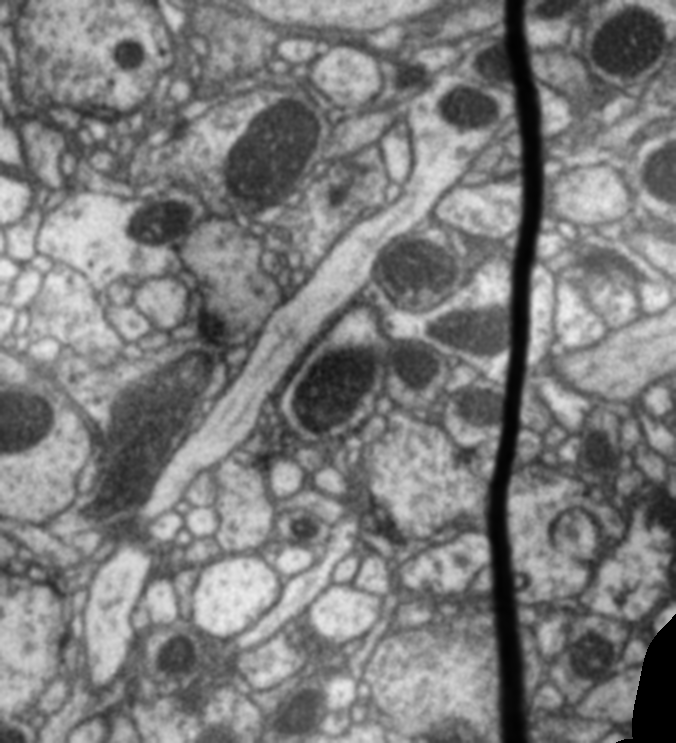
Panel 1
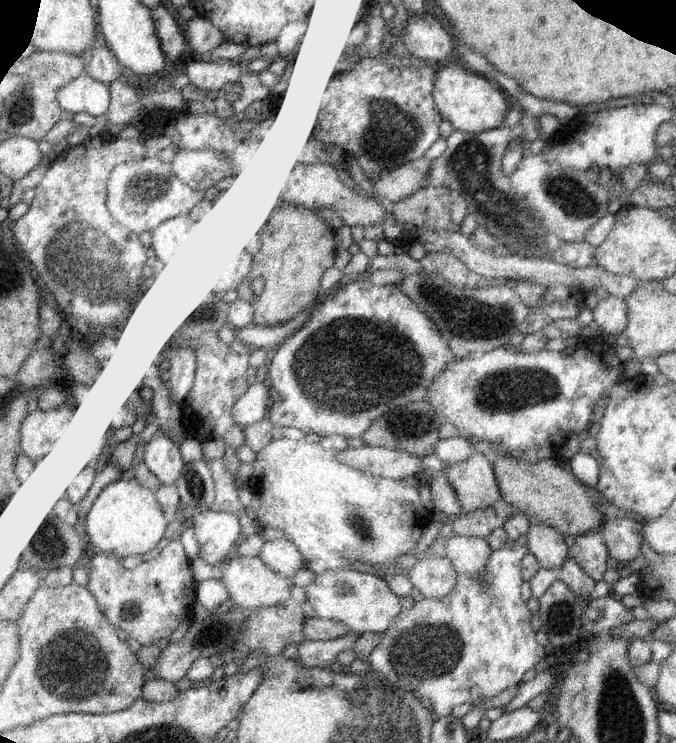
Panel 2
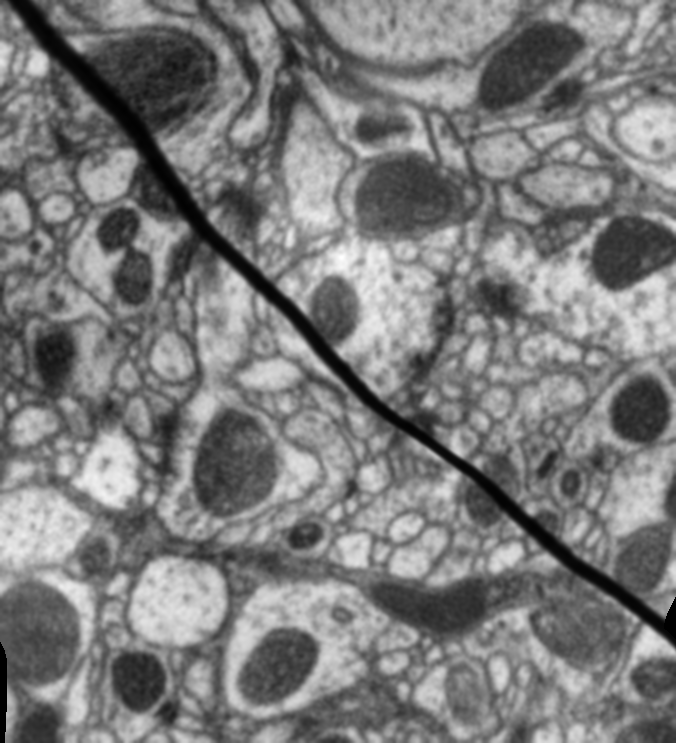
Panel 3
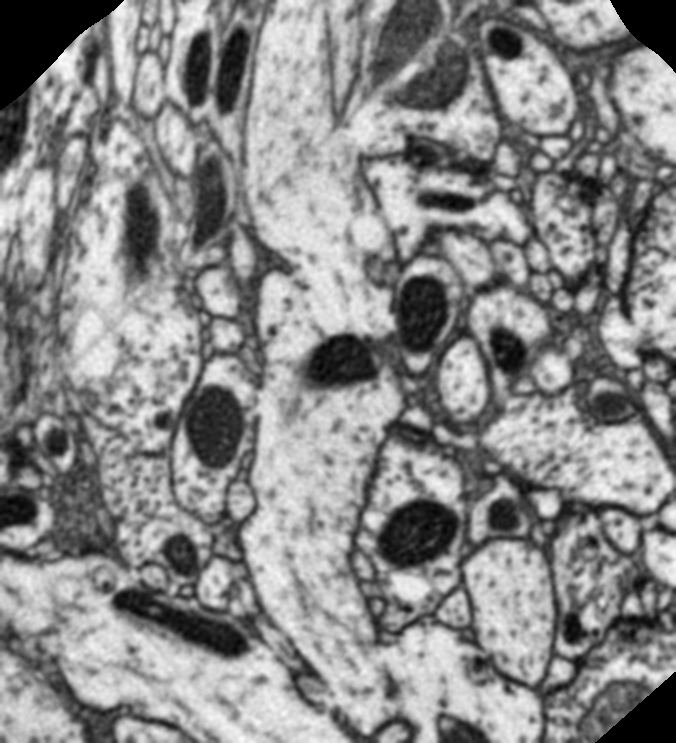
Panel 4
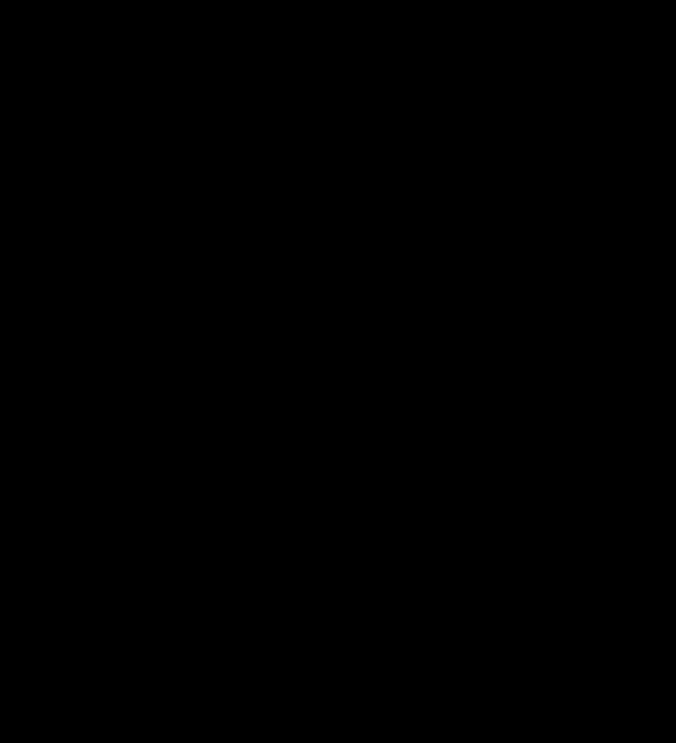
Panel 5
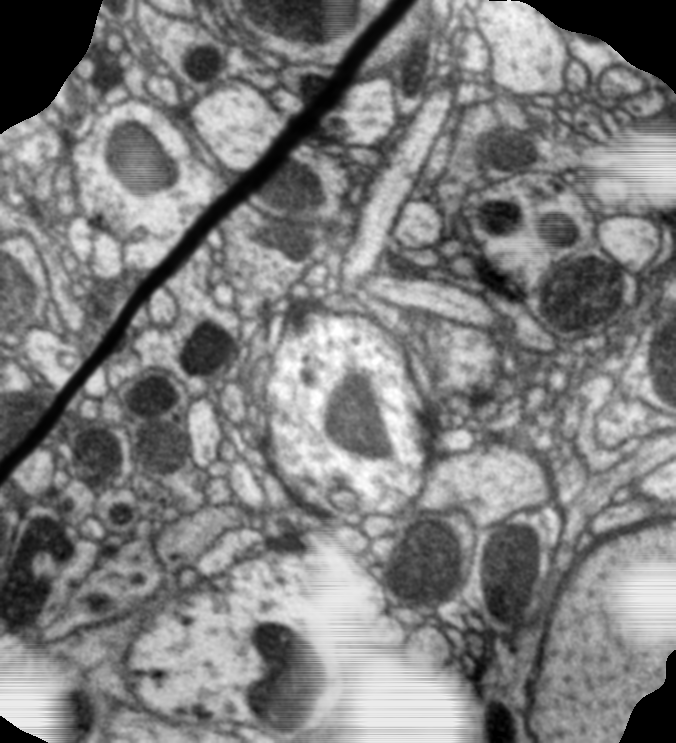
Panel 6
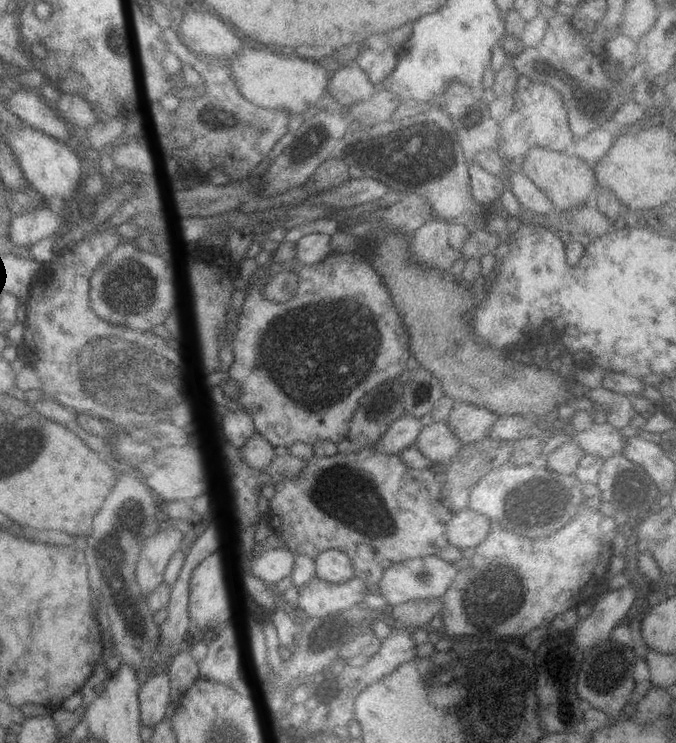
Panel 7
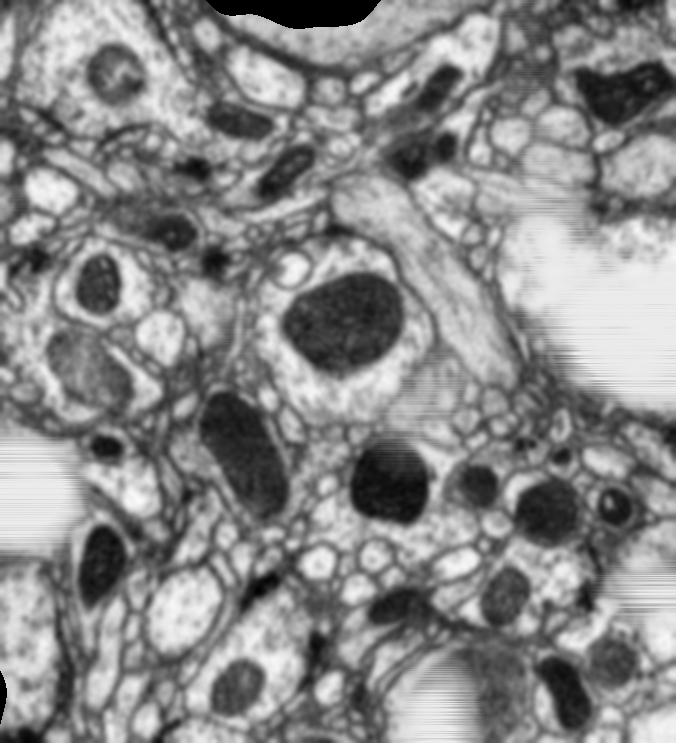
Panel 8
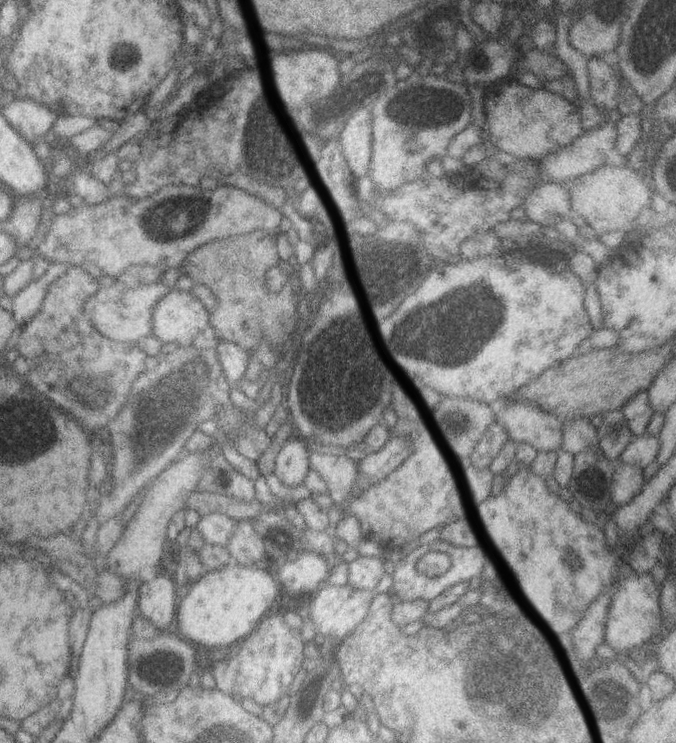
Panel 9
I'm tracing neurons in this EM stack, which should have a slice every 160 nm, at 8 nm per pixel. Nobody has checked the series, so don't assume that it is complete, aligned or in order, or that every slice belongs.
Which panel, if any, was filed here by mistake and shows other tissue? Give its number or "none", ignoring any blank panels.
4

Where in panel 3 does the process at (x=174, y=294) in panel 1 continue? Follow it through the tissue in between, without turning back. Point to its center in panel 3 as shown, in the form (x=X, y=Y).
(x=172, y=357)

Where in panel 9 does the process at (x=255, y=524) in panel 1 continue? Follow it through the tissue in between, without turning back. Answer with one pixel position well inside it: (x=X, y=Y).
(x=245, y=547)

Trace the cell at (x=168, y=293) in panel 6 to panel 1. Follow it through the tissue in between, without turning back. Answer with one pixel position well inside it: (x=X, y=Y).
(x=371, y=577)

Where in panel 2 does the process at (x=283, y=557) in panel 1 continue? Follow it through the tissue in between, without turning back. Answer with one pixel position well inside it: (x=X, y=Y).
(x=215, y=533)

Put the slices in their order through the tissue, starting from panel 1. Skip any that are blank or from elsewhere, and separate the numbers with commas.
1, 9, 2, 7, 8, 6, 3

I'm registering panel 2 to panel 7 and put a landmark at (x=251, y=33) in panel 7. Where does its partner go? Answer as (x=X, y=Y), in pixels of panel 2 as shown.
(x=454, y=31)

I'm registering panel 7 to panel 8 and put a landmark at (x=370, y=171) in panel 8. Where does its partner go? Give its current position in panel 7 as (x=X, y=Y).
(x=366, y=172)

